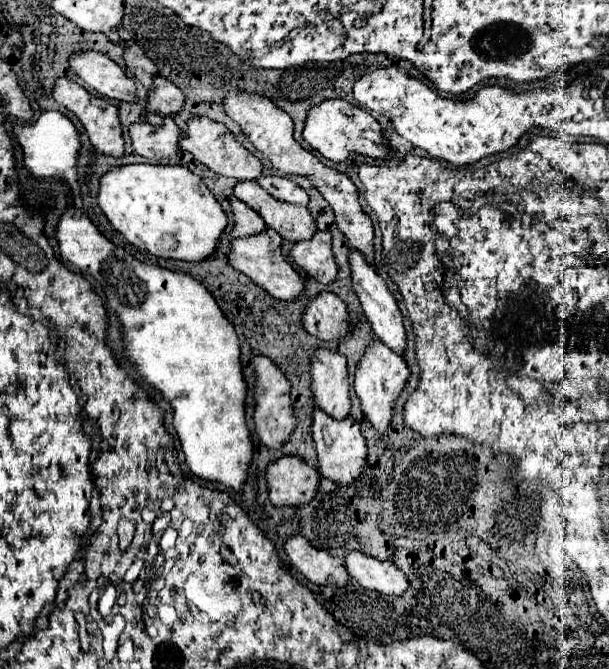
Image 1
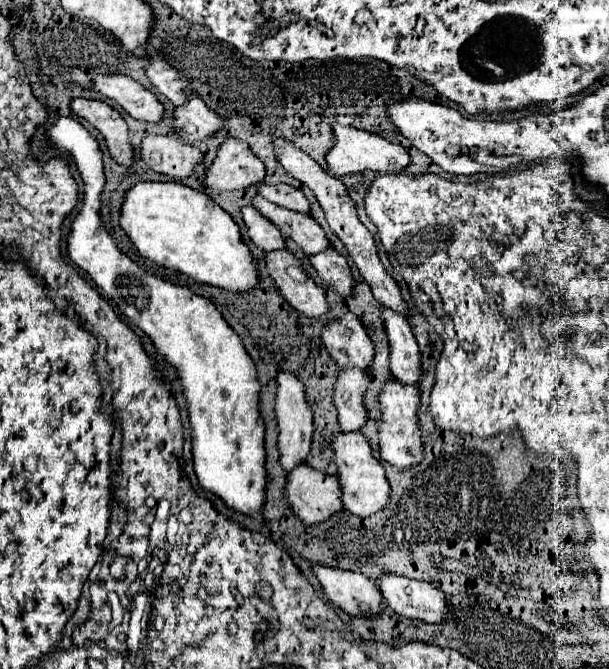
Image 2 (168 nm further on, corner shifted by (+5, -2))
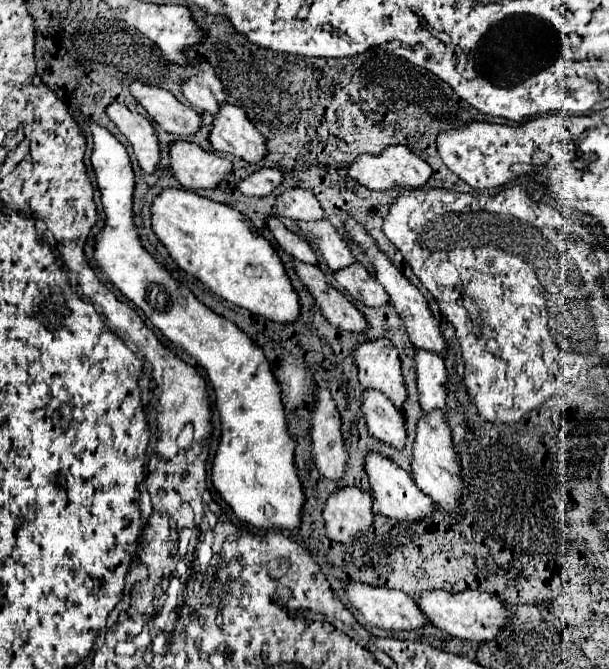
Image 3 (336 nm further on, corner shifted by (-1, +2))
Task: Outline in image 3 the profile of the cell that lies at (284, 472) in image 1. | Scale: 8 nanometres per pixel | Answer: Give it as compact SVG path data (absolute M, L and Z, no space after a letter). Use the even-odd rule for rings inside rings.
M344 487L330 495L322 517L328 537L336 543L350 545L374 523L372 495L358 487Z

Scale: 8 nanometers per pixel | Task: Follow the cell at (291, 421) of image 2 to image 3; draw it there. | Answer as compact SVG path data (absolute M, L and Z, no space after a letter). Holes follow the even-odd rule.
M318 389L316 407L312 411L310 441L314 449L314 465L332 481L340 481L348 469L348 451L340 425L340 413L330 391Z

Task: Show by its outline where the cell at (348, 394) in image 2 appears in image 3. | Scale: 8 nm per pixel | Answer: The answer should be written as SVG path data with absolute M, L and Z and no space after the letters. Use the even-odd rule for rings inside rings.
M374 389L364 391L364 405L362 413L368 425L368 431L380 439L382 443L404 449L406 445L406 427L404 427L404 415L388 401L386 395Z

